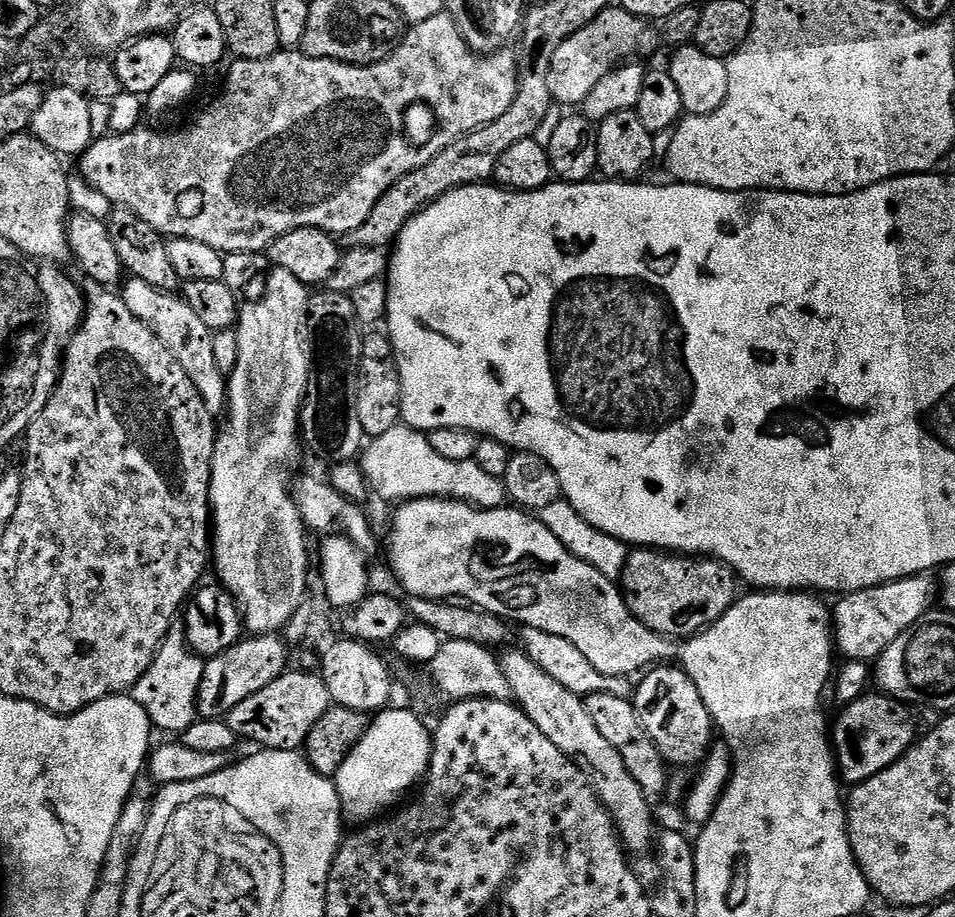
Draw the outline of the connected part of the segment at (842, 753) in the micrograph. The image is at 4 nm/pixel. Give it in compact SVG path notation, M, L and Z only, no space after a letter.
M865 694L845 707L837 720L835 717L830 728L834 760L842 773L843 783L848 786L865 784L870 778L874 778L874 774L902 759L914 743L909 709L890 696L875 695Z

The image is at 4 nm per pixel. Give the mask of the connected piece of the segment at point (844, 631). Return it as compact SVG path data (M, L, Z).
M928 574L908 576L905 580L895 580L893 584L879 584L866 590L841 595L834 604L834 643L836 651L845 661L879 660L898 637L925 619L928 596L935 597L938 584Z

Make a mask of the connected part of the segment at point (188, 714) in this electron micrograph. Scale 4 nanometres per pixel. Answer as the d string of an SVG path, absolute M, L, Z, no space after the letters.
M177 620L167 632L167 638L159 648L154 662L147 668L146 674L135 684L132 691L133 700L146 710L157 731L182 734L195 722L204 666L205 661L192 652L188 645L183 621Z

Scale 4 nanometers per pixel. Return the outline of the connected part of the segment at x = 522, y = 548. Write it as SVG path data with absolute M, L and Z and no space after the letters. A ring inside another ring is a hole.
M409 500L401 503L400 508L392 516L392 529L388 532L388 560L387 567L392 569L395 583L404 592L408 592L409 597L416 597L422 600L433 600L435 602L463 602L474 609L479 609L483 613L494 615L503 622L518 624L521 629L533 627L535 630L545 631L546 634L557 635L564 638L578 648L586 656L591 666L606 676L621 676L632 678L635 672L643 673L653 666L659 665L660 661L660 636L654 630L642 626L624 602L624 595L613 581L608 580L594 566L582 562L535 515L521 510L516 506L505 506L502 508L474 508L470 504L463 504L460 500Z

